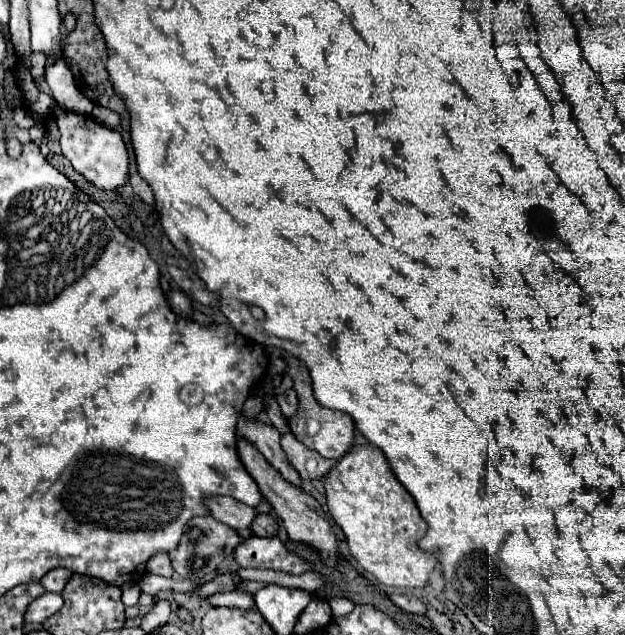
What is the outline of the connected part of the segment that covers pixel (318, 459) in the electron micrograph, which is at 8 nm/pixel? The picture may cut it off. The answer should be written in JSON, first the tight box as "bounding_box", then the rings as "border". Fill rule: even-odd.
{"bounding_box":[282,432,336,480],"border":[[[292,432],[282,436],[282,448],[288,454],[290,464],[296,468],[296,472],[304,478],[304,480],[320,480],[326,476],[326,472],[332,470],[332,466],[336,466],[336,460],[328,460],[322,458],[320,454],[316,454],[314,450],[306,448],[300,440],[296,440],[292,436]]]}

